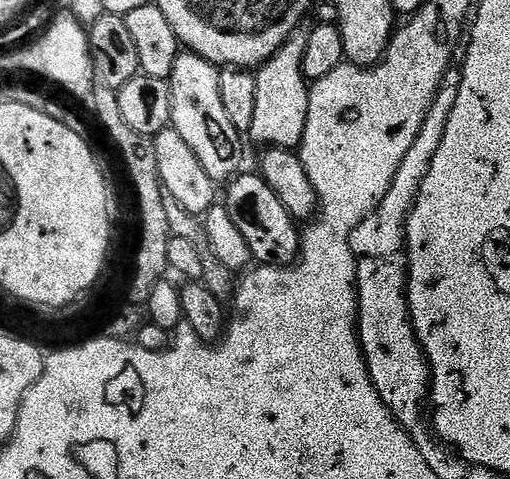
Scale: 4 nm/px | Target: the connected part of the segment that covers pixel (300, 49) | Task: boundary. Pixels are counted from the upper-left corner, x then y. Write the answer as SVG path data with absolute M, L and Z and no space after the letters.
M294 31L272 57L255 72L255 115L248 139L270 148L300 149L305 129L307 81L301 74L301 59L305 53L305 36Z

